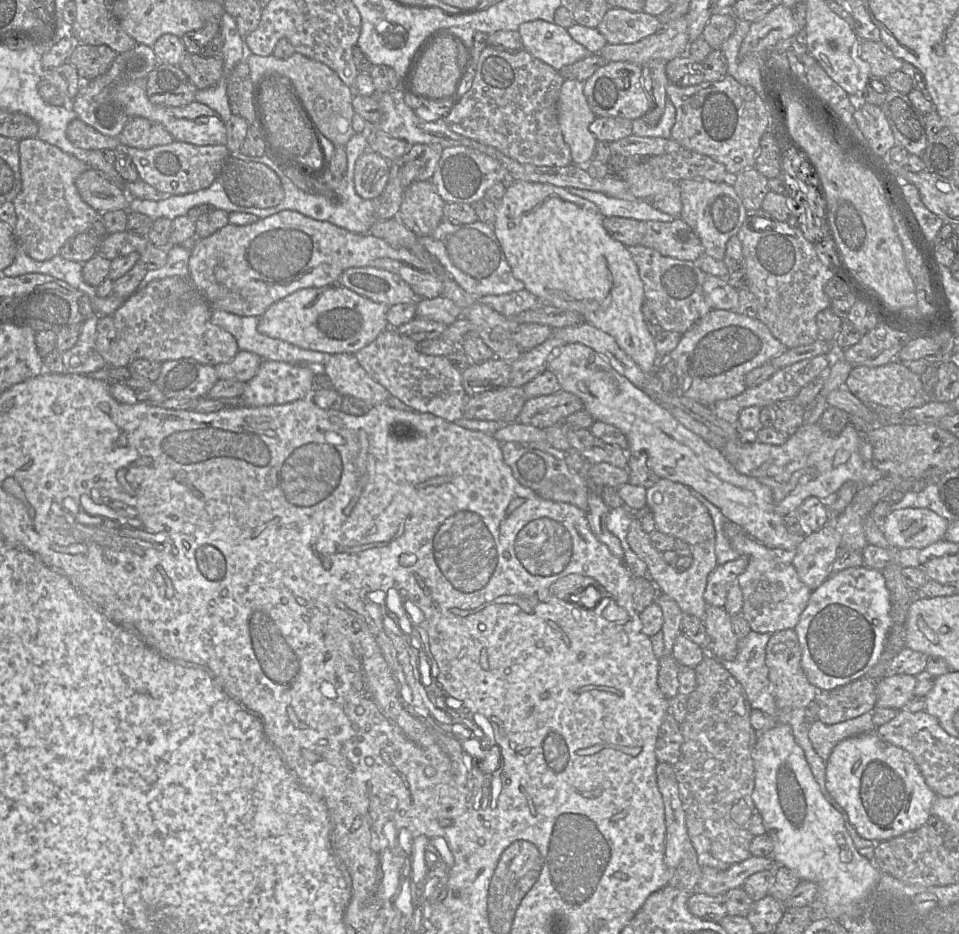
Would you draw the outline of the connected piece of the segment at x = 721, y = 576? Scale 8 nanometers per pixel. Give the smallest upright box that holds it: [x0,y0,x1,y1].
[704,556,748,608]

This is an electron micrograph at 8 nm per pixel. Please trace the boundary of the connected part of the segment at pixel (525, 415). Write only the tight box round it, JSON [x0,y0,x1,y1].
[517,390,584,429]

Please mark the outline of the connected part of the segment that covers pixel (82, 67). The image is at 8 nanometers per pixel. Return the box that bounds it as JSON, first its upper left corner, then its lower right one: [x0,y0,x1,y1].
[68,44,118,81]

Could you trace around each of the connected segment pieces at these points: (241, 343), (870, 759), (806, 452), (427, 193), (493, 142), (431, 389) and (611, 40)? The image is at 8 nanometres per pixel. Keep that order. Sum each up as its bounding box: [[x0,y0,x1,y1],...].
[[212,308,331,367],[826,731,938,843],[722,422,884,517],[398,181,445,237],[444,46,572,166],[354,326,468,423],[597,8,662,44]]

